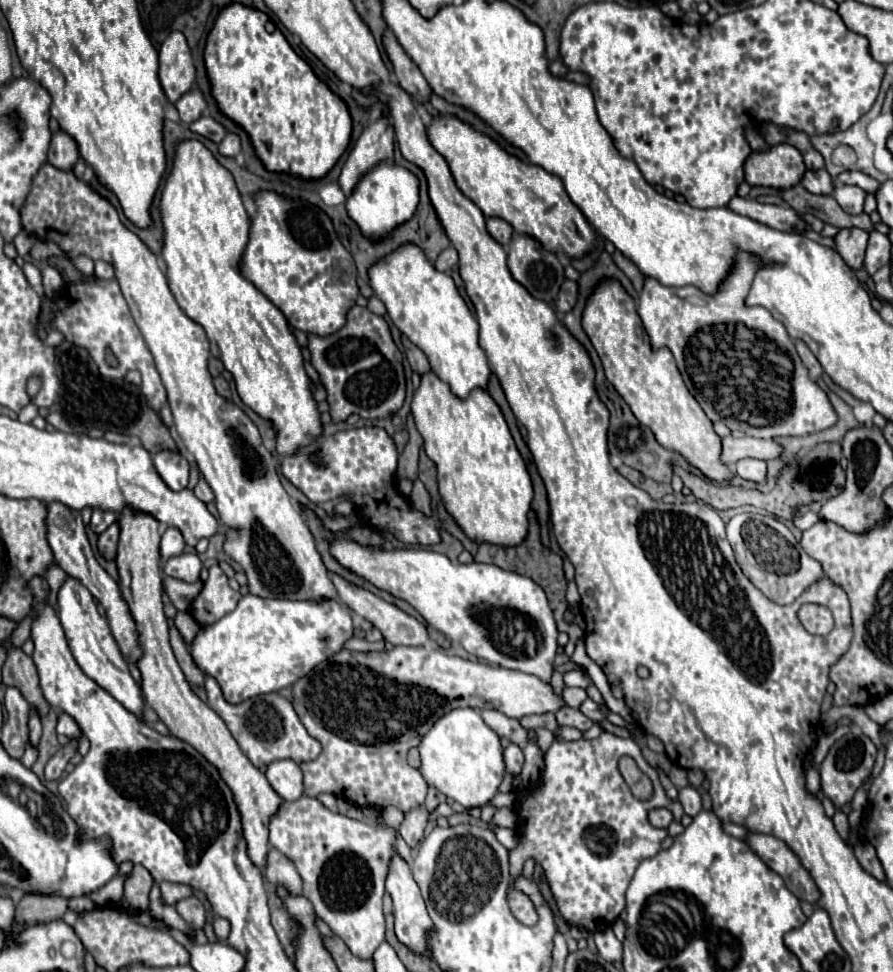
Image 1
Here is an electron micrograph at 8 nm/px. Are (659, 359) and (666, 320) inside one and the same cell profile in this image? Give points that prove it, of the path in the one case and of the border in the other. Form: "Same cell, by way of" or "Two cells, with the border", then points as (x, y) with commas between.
Two cells, with the border (637, 298), (636, 309), (649, 335), (651, 346), (654, 349), (669, 348), (673, 353), (677, 368), (687, 388)

